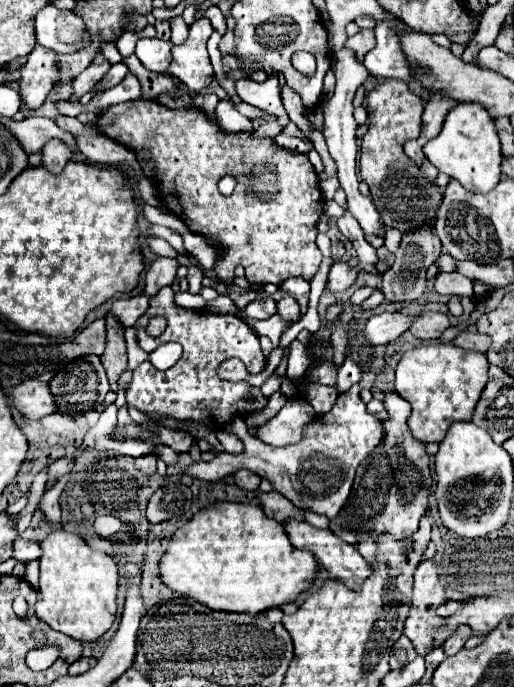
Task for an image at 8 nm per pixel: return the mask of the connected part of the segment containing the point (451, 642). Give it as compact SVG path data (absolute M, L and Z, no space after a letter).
M460 625L460 627L448 637L448 641L444 641L444 645L442 645L442 649L446 651L446 655L456 655L456 653L464 647L466 639L470 637L470 633L472 633L472 629L468 629L468 625Z

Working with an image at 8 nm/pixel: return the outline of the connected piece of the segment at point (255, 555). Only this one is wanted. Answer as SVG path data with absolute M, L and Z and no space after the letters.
M210 503L200 509L186 525L182 525L170 539L168 551L160 559L160 579L172 591L178 591L210 609L256 615L268 607L290 603L310 587L318 563L308 551L290 545L282 523L268 519L258 505L252 503Z

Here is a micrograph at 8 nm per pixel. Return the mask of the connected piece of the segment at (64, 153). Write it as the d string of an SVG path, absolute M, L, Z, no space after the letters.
M50 139L42 149L42 167L46 167L52 175L58 175L70 159L72 151L58 139Z

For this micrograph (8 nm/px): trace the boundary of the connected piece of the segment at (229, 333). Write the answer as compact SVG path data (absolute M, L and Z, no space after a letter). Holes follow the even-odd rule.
M164 287L152 297L148 311L136 321L138 343L146 353L152 353L158 345L176 341L184 347L184 353L178 359L178 363L166 371L158 371L150 361L144 361L142 365L138 365L134 369L132 383L126 391L126 403L130 407L136 407L148 413L150 417L166 415L182 421L204 421L206 427L212 431L220 431L224 423L232 421L238 415L260 411L266 405L266 397L262 395L260 389L250 387L246 381L232 383L232 381L220 379L218 375L220 363L230 357L240 359L246 365L248 373L260 373L264 369L266 361L260 351L258 335L254 333L254 329L236 315L212 315L204 311L182 309L174 305L172 297L174 297L172 287ZM152 317L164 317L168 323L164 333L158 337L150 337L146 333L148 321ZM246 393L250 393L254 399L250 401L244 399Z

